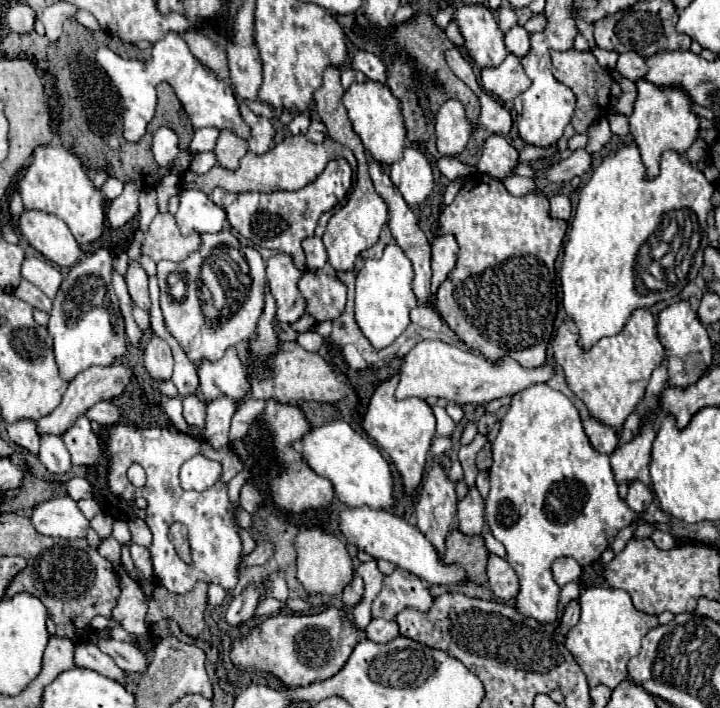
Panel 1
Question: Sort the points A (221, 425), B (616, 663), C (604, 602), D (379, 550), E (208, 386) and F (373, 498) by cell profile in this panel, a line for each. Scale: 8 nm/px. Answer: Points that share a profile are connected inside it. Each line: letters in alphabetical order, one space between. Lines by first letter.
A
B C
D
E
F

